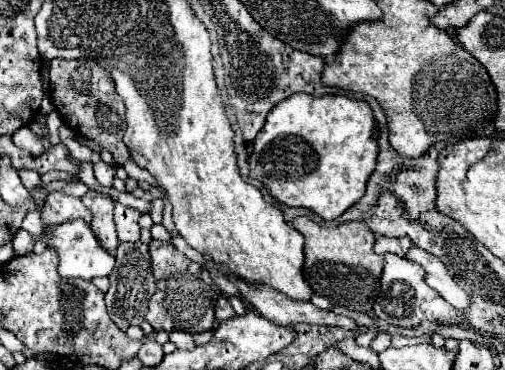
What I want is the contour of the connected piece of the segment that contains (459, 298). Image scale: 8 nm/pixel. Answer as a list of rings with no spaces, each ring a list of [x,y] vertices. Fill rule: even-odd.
[[[411,247],[407,259],[419,263],[425,269],[427,273],[425,281],[429,281],[429,287],[433,287],[447,303],[451,303],[459,311],[465,311],[469,307],[471,303],[469,295],[451,279],[445,265],[435,255],[429,255],[427,251],[421,251],[419,247]]]

